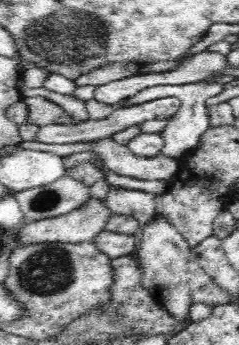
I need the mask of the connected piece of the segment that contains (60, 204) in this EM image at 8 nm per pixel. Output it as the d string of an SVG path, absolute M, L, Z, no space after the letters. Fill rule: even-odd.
M65 174L45 186L17 192L16 198L27 220L32 222L67 214L92 197L89 187Z

